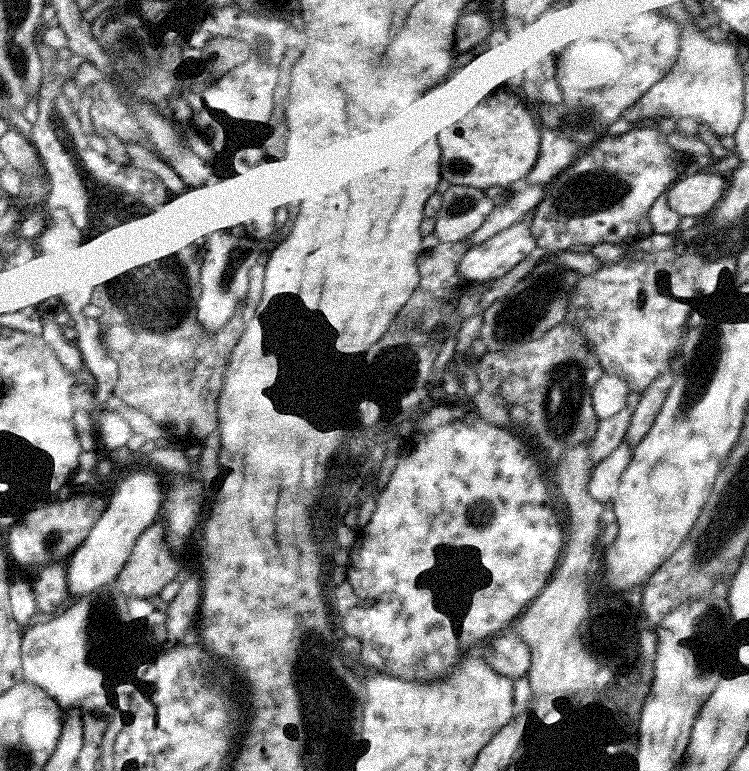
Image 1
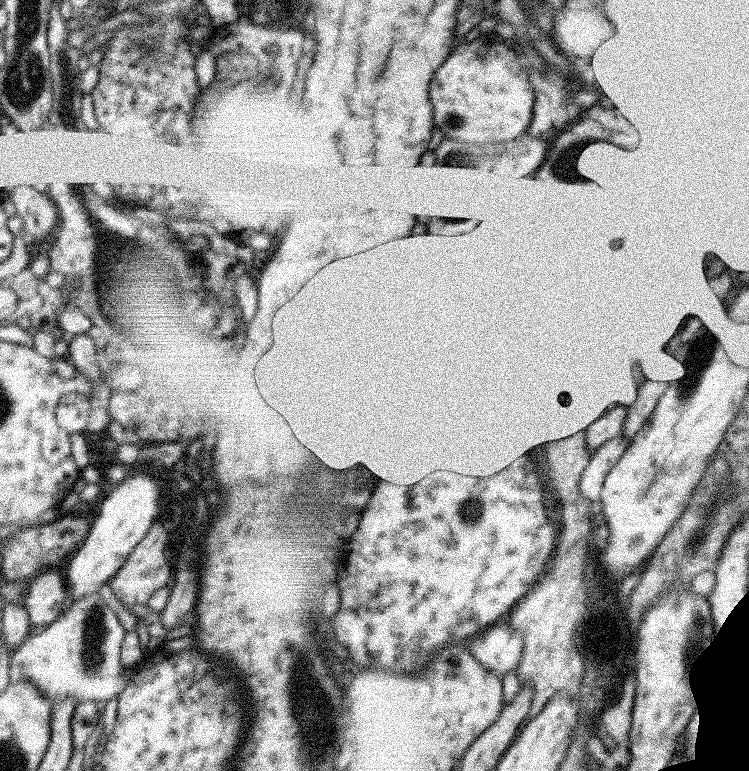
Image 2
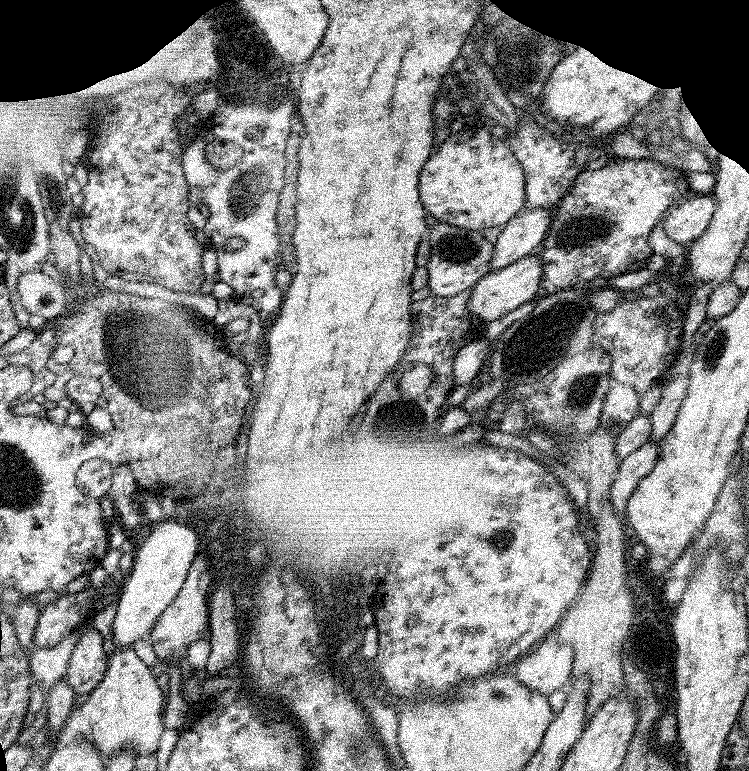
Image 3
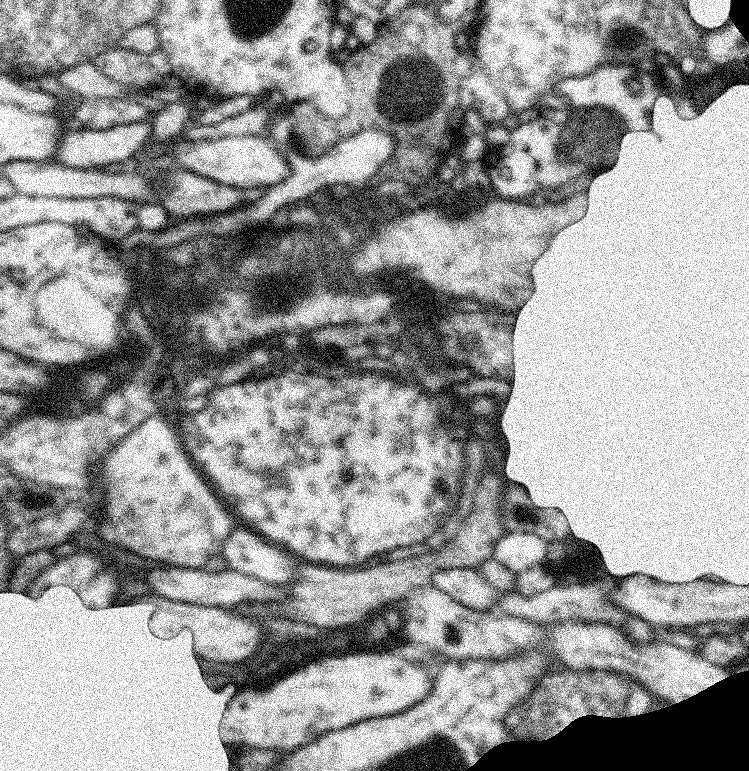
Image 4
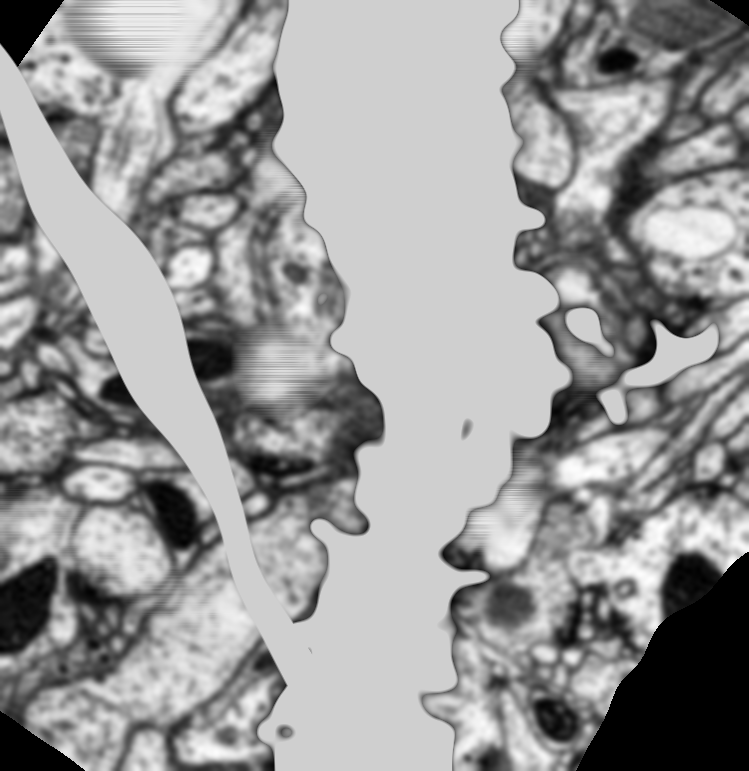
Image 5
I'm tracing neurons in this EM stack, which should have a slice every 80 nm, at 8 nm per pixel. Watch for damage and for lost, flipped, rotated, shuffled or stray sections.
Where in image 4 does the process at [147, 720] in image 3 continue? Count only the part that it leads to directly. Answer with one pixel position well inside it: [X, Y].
[82, 149]

